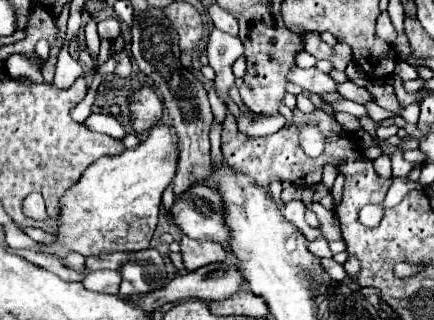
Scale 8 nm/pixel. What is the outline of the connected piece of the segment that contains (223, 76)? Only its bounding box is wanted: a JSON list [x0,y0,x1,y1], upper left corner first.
[208,30,244,100]

